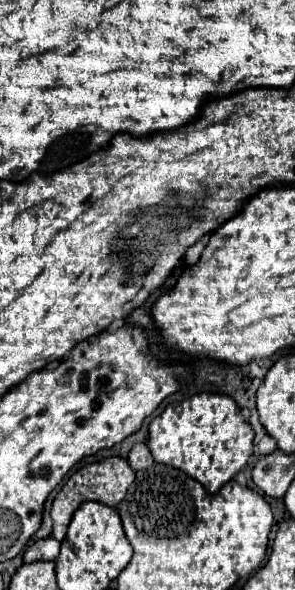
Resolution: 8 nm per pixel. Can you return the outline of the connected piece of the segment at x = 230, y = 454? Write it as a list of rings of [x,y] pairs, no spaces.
[[[200,393],[168,405],[162,415],[152,419],[148,447],[158,463],[182,469],[200,481],[208,493],[216,493],[248,463],[252,455],[252,441],[254,431],[232,397]]]

